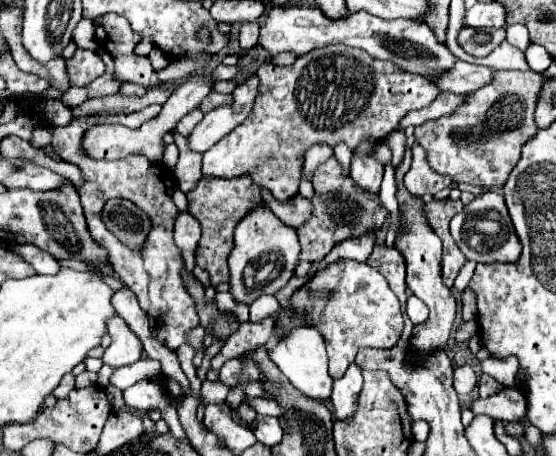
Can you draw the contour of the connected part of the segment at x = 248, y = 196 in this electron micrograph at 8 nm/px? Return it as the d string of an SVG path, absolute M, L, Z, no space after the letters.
M249 173L239 175L235 179L221 179L221 177L203 177L197 187L193 191L187 193L187 201L189 201L189 213L201 223L203 235L199 241L199 247L195 251L195 259L197 265L203 267L209 277L211 277L211 285L217 287L221 281L229 281L229 269L227 269L227 257L233 249L233 231L235 225L247 215L251 213L251 209L255 207L265 207L265 201L261 197L263 187L255 185L255 181L251 179Z

